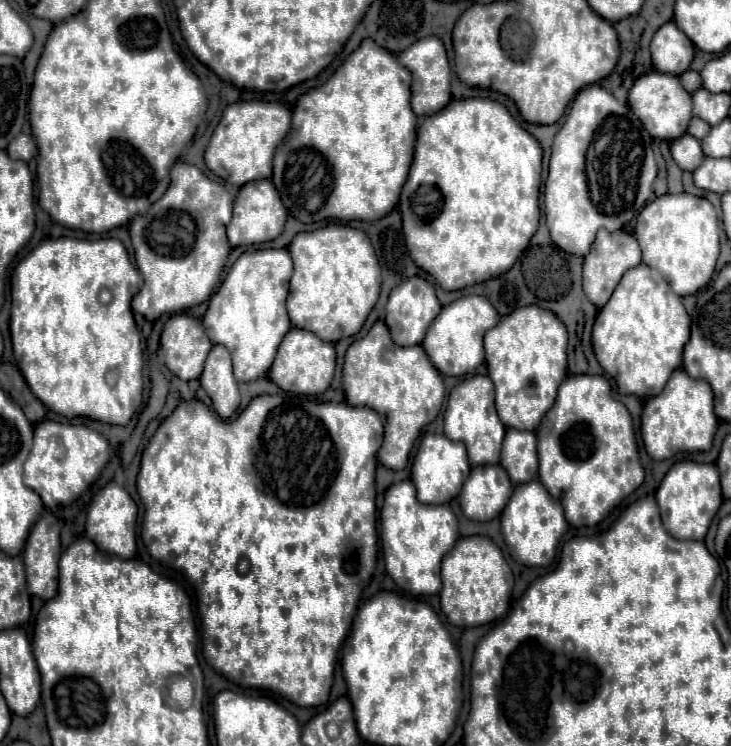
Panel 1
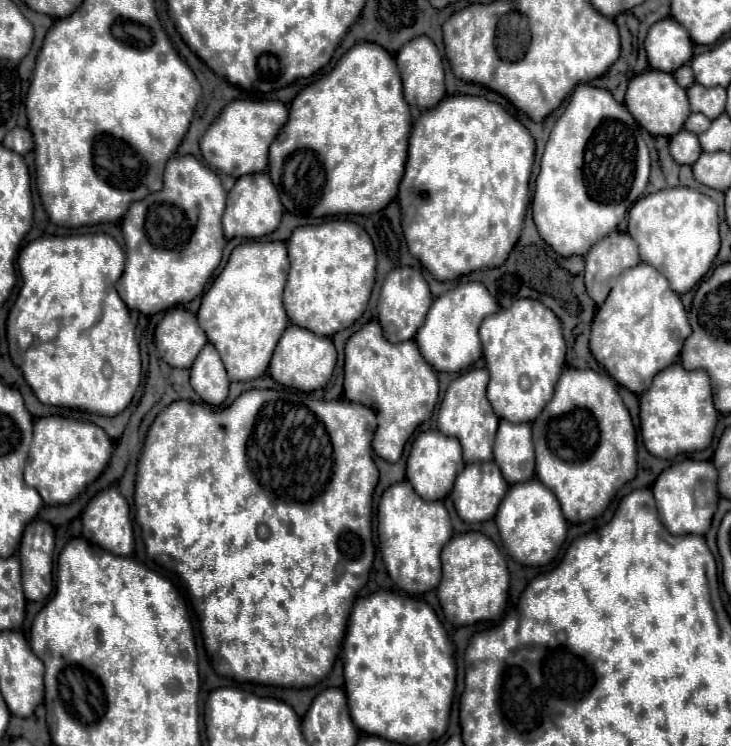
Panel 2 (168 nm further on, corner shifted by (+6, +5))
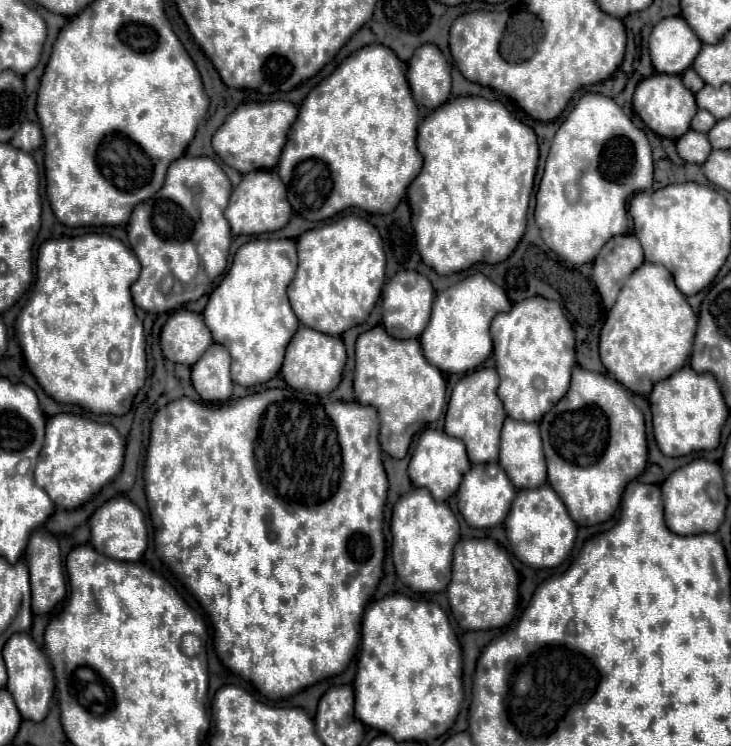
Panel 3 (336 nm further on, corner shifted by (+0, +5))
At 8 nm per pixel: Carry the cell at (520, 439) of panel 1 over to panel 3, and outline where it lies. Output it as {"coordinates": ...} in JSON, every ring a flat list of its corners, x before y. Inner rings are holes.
{"coordinates":[[507,417,503,431,501,431,501,451,499,451,499,465,509,475,511,483,517,489,533,489,547,483,547,467,545,467,545,455,541,447,541,435,537,423,517,421]]}

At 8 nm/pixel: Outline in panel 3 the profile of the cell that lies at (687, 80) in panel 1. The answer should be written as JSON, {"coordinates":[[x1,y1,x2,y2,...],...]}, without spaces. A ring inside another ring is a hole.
{"coordinates":[[689,69,689,71,685,71,683,75,681,75,681,79,683,79,683,83,685,83,685,87,689,87,689,91,693,91,693,93,697,93,697,91,701,91,701,87,705,85,703,83,703,79,693,71,693,69]]}

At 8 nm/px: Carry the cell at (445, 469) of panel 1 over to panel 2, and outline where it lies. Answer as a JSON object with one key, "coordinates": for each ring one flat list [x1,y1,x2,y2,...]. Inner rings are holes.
{"coordinates":[[423,431,415,437,411,445,411,453,407,459,407,481,415,487,415,493,421,499,437,501,447,497,455,483,455,475,464,468,461,457,461,445,455,437,445,437,439,431]]}

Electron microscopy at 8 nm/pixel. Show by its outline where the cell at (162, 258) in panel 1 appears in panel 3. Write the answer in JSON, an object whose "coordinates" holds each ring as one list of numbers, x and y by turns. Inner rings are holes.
{"coordinates":[[185,155,169,165,161,191,151,201,137,205,129,221,129,243,141,263,141,275,131,287,137,307,167,313,211,291,213,279,227,266,231,229,223,211,231,192,231,181,211,157]]}

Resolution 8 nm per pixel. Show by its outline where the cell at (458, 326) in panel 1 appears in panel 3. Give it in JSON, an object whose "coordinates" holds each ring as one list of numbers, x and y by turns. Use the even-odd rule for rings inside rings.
{"coordinates":[[475,273,451,285,435,297,429,325,419,337,425,359,429,359,429,363,439,367,443,373,467,373,477,369,477,365,481,365,493,351,489,323,497,313,509,309,511,303,505,291,501,291,501,287,497,287,483,273]]}

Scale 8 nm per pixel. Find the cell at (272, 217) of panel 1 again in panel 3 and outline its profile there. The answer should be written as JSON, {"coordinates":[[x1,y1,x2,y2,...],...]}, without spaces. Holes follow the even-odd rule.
{"coordinates":[[275,169,269,171,251,171,243,175,241,183,233,189,225,217,231,225,233,235,259,235,269,231,279,231,291,219,291,207,285,199,285,185,281,183]]}

